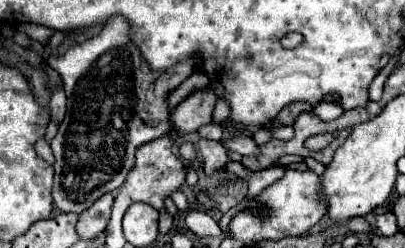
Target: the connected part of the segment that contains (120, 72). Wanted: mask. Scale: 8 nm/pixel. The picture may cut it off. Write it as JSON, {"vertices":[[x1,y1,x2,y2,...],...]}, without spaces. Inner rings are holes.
{"vertices":[[113,17,113,21,107,21,107,25,97,37,81,45,75,45,63,55,63,59,51,57,49,65,61,75,63,89,67,93,67,113,59,125,57,135,51,141,51,149,55,155,53,201,65,213,83,213,101,195,115,191,123,185,127,173,135,165,135,151,141,145,165,135,171,129,169,127,171,111,169,111,169,105,165,103,167,93,193,73,193,65,185,61,165,73,159,73,151,93,151,69,145,65,145,59,129,41,127,21,121,21,121,17]]}

